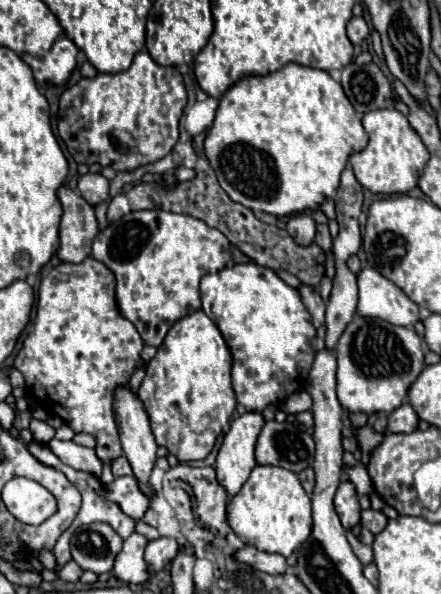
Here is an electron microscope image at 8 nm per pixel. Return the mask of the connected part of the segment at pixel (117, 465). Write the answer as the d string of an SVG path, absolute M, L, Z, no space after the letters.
M124 456L112 460L110 466L112 466L112 474L114 474L114 476L126 476L126 474L132 474L132 468L130 468L130 464L128 464L128 460L126 460Z

